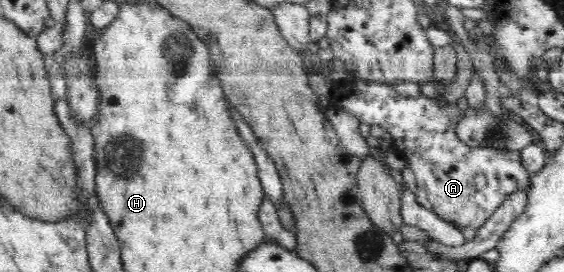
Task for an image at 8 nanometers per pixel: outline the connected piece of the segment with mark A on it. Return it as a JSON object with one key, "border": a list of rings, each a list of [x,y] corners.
{"border":[[[349,79],[336,84],[330,95],[330,105],[346,113],[353,113],[360,123],[380,125],[392,133],[394,149],[410,163],[416,180],[415,197],[418,203],[430,212],[436,213],[445,223],[453,227],[465,226],[469,231],[476,231],[506,201],[511,193],[526,190],[529,187],[530,174],[522,165],[519,151],[506,151],[496,148],[468,147],[459,140],[456,133],[458,109],[456,104],[443,103],[437,99],[400,96],[391,84],[367,82]]]}

